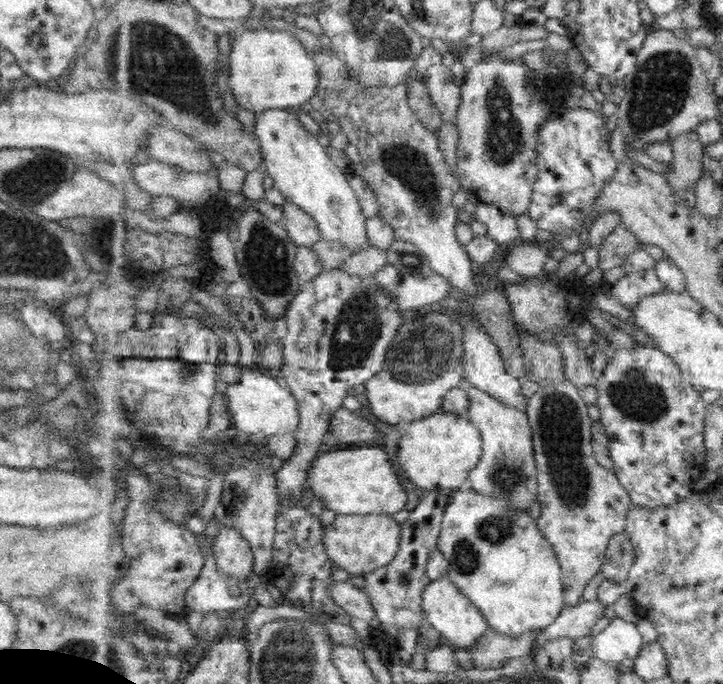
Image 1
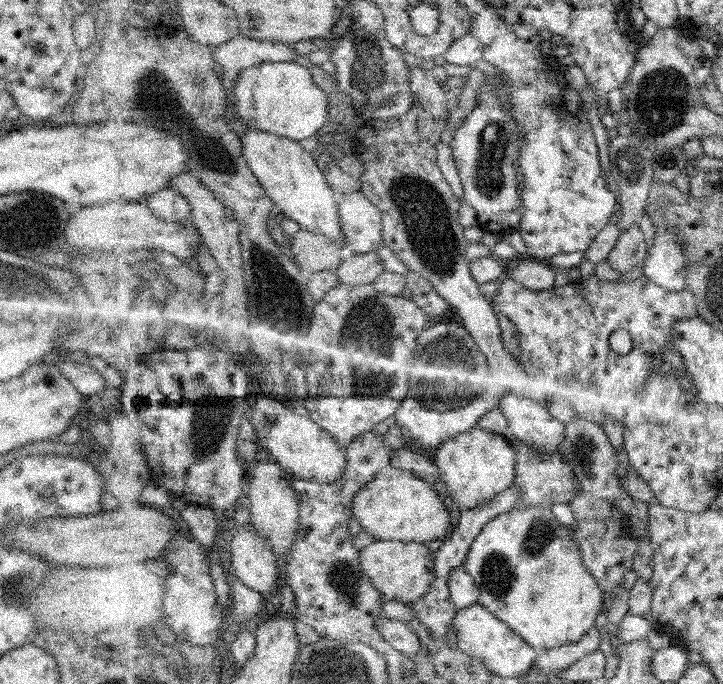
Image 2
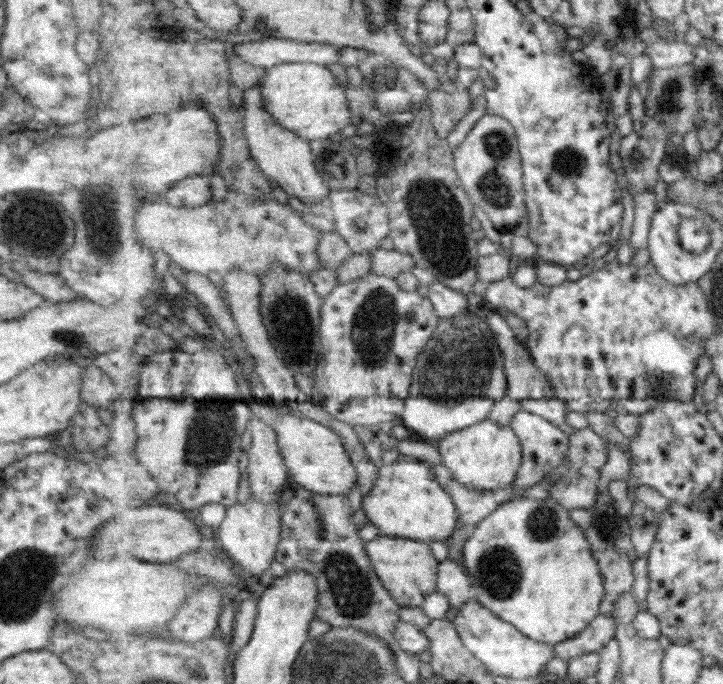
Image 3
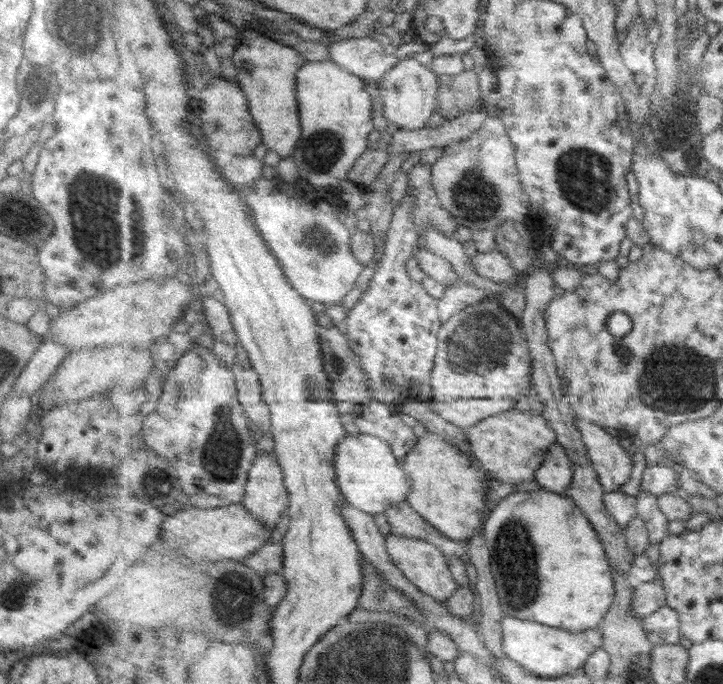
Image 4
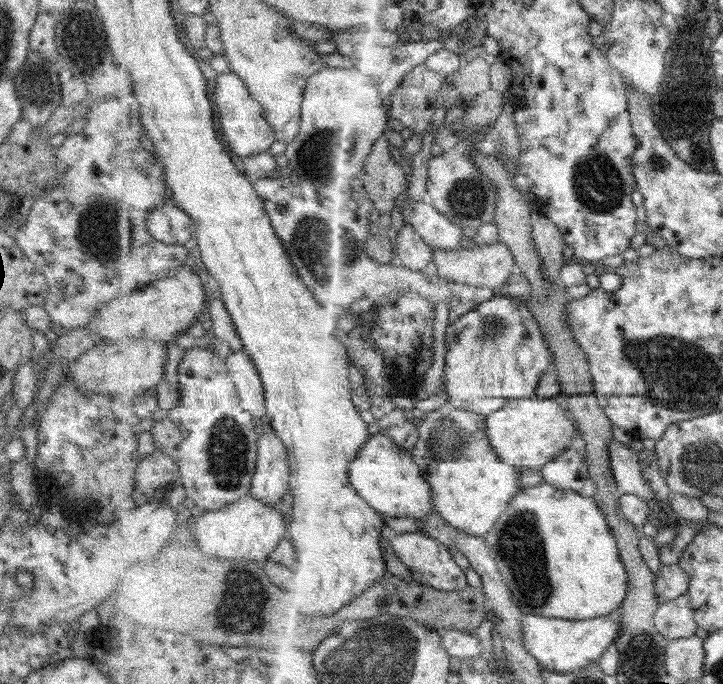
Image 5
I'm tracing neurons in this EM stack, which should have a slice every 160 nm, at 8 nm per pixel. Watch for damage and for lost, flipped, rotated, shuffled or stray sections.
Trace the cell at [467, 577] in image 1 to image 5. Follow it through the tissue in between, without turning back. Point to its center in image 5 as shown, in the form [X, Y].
[554, 548]

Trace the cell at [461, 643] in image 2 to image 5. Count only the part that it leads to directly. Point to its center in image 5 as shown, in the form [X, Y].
[566, 646]

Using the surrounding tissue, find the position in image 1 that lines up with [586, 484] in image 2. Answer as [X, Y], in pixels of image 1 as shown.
[565, 463]

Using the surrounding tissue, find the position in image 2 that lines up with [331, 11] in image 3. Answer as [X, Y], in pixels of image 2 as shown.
[325, 10]

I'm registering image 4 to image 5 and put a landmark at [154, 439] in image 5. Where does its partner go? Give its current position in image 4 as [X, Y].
[155, 433]

